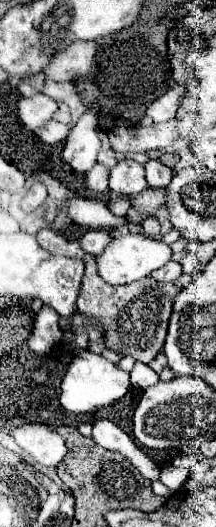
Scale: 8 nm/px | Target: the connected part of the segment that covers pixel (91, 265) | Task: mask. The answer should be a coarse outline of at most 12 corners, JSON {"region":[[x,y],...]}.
{"region":[[42,228],[56,256],[82,258],[76,310],[106,348],[152,362],[162,352],[178,284],[146,276],[110,286],[80,240]]}

